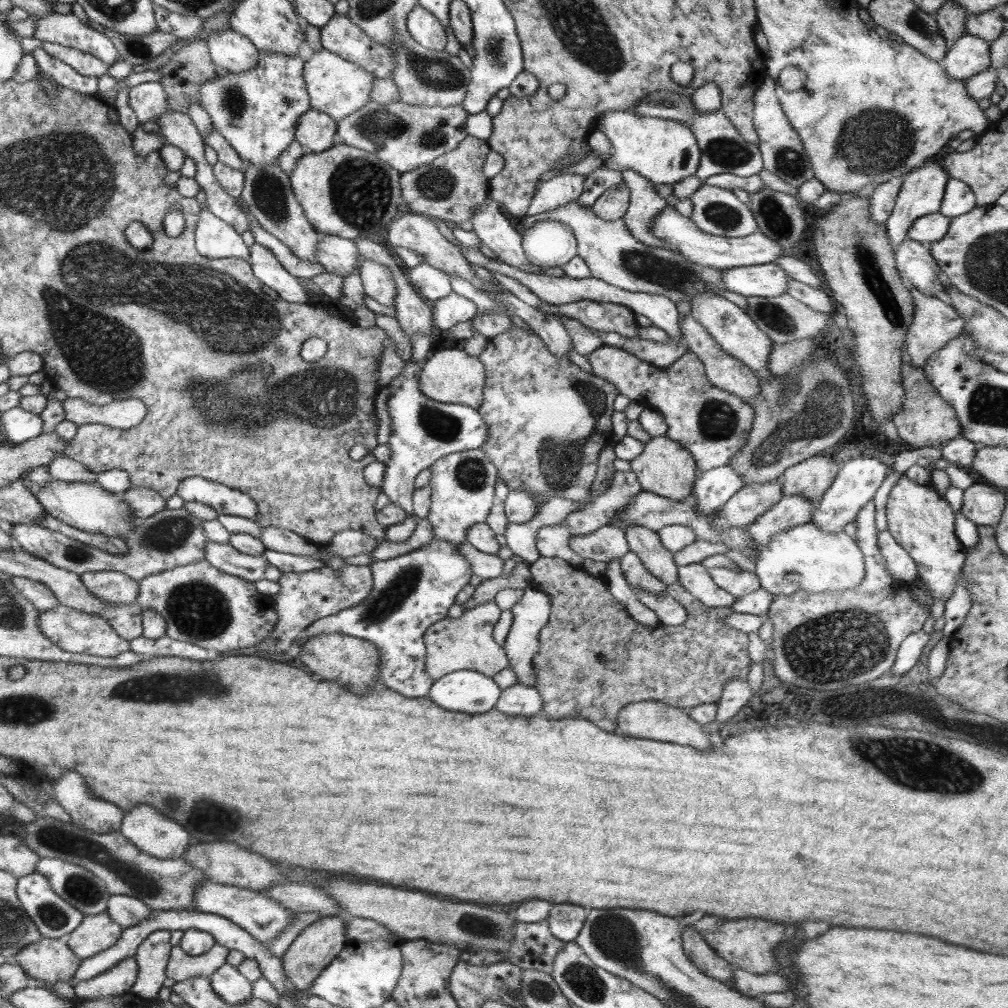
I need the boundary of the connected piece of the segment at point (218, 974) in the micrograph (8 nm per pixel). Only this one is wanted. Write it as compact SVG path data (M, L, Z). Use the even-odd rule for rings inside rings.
M223 964L209 979L211 987L228 1004L241 1004L253 996L252 983L231 964Z

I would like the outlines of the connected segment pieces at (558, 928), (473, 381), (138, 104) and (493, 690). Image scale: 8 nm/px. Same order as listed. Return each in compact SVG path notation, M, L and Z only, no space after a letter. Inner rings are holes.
M556 904L551 906L546 922L552 936L564 943L575 942L591 908L582 908L574 904Z
M458 347L434 349L418 374L420 391L430 400L443 404L464 404L476 409L482 405L485 378L482 362Z
M154 81L143 82L129 90L129 105L136 113L140 126L146 122L157 122L158 118L164 116L164 113L172 113L172 110L167 107L166 97L167 94L164 92L162 85Z
M458 670L433 681L427 697L440 708L479 715L495 708L502 691L493 677Z

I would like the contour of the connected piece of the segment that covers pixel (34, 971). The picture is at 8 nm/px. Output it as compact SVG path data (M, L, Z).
M42 938L15 954L13 961L37 982L54 984L69 981L80 966L81 958L68 947L66 938Z

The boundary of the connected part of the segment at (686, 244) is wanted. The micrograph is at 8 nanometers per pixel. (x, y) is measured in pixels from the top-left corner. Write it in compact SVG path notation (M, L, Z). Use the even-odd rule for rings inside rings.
M671 204L664 207L652 223L651 231L664 241L668 249L676 248L688 260L700 266L712 267L718 270L725 268L736 268L740 266L750 266L758 264L768 264L785 254L785 250L778 246L776 240L768 238L759 230L755 233L740 238L728 238L724 236L714 236L707 232L702 232L689 216L682 216Z

